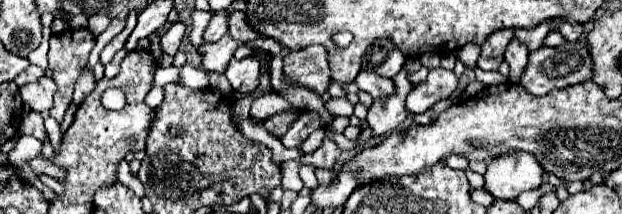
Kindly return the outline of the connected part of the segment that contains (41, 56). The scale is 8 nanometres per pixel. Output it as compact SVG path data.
M45 27L45 37L43 37L43 39L45 39L45 41L29 55L29 61L45 69L45 67L47 67L47 49L49 49L49 43L47 43L47 41L49 41L49 33L47 33L47 27Z

